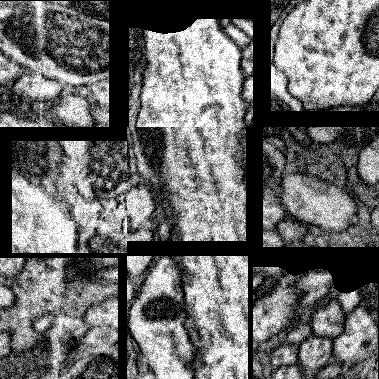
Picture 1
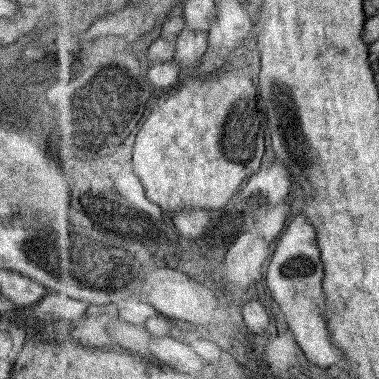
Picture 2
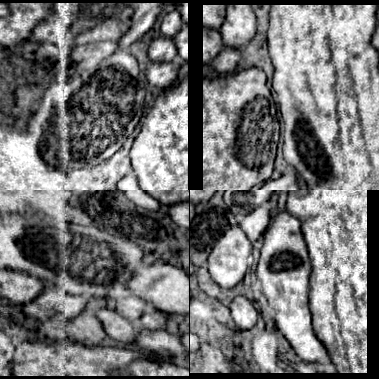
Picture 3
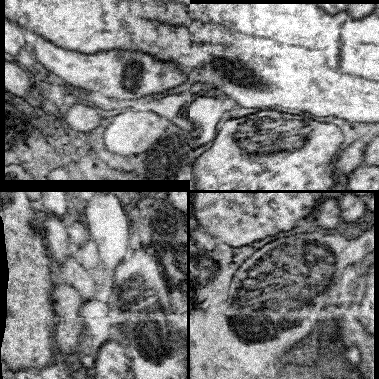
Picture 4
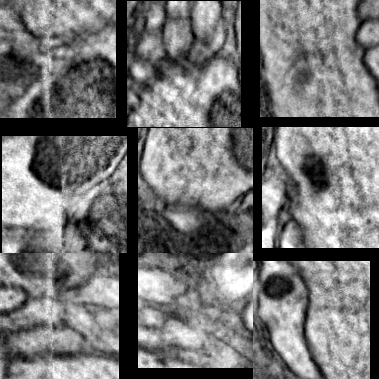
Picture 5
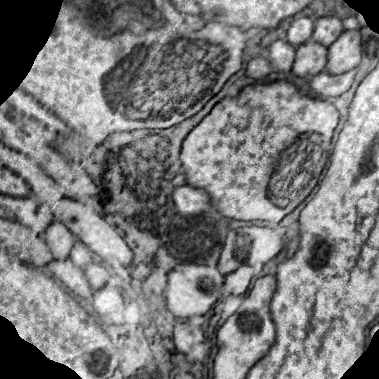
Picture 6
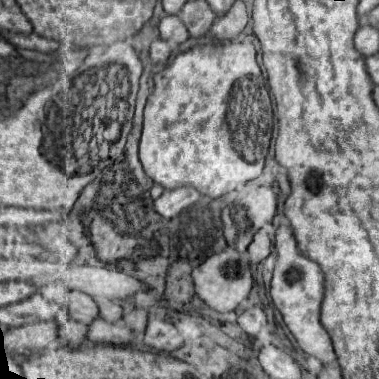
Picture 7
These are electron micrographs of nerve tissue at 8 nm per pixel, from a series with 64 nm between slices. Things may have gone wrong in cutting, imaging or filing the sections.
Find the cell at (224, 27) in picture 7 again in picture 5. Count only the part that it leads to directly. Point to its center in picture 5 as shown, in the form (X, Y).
(205, 50)

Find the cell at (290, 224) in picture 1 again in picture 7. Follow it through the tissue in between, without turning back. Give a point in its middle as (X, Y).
(137, 320)

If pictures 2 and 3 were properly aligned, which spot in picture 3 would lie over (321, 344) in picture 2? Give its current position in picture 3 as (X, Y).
(309, 338)

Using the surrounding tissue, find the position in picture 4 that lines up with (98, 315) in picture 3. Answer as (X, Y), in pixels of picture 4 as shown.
(81, 284)

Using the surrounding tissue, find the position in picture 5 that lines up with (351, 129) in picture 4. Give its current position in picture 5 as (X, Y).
(229, 55)

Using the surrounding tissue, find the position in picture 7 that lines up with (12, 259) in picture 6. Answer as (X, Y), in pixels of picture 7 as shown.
(61, 353)

